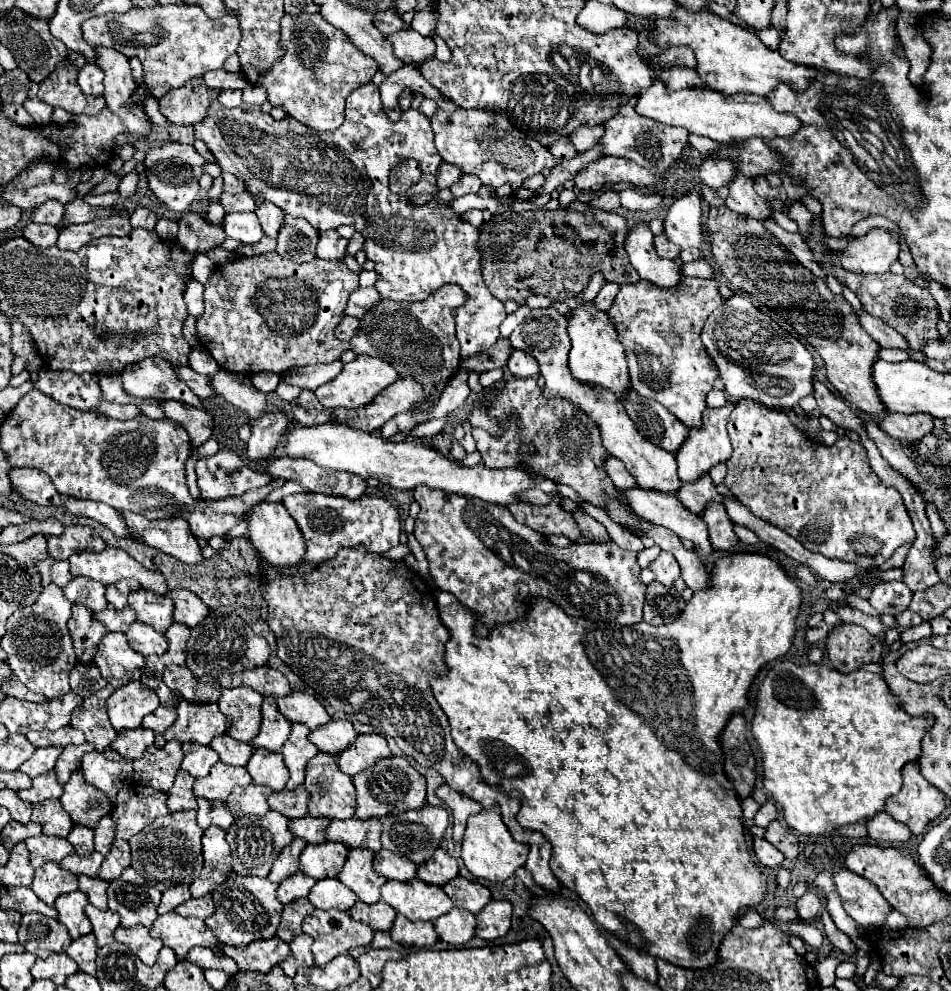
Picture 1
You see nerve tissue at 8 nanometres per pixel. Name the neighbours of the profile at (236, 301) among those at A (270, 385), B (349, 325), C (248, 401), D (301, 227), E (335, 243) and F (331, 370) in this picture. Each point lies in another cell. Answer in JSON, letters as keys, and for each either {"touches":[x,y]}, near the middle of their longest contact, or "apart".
{"A":{"touches":[266,371]},"B":{"touches":[335,334]},"C":{"touches":[235,372]},"D":{"touches":[293,261]},"E":{"touches":[328,260]},"F":{"touches":[309,365]}}

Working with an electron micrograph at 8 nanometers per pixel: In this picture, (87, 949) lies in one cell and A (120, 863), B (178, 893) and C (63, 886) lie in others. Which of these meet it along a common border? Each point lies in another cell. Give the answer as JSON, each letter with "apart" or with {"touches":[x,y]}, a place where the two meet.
{"A":"apart","B":"apart","C":"apart"}

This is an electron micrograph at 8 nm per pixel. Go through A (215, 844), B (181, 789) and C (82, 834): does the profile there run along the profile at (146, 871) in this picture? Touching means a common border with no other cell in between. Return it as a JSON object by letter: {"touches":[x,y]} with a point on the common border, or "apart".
{"A":{"touches":[202,858]},"B":{"touches":[183,810]},"C":"apart"}

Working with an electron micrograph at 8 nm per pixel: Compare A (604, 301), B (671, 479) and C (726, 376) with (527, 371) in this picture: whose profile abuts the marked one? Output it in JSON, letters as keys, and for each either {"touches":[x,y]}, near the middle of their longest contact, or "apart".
{"A":"apart","B":{"touches":[530,355]},"C":"apart"}

